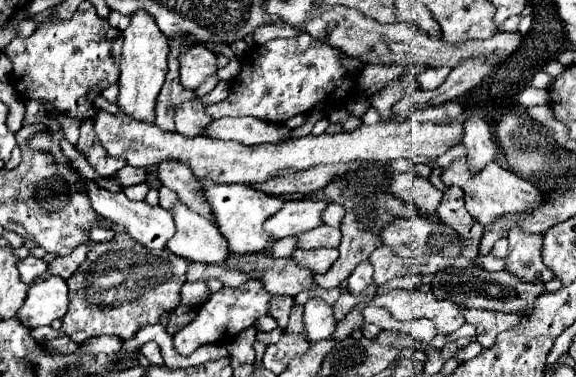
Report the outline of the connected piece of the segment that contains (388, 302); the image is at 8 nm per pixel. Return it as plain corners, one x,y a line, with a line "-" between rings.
389,290
375,296
369,304
385,308
399,322
429,318
435,324
437,334
455,332
465,324
463,312
451,300
439,300
423,290

